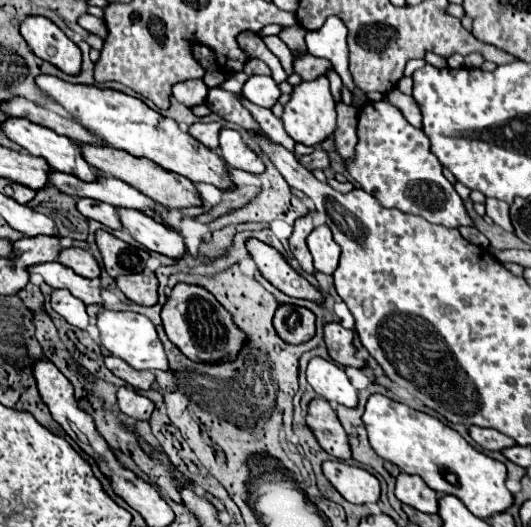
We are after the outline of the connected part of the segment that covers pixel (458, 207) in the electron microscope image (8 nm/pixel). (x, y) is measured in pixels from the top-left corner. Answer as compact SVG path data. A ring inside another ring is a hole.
M388 100L368 102L360 108L356 158L346 162L346 168L362 190L372 194L384 208L416 214L446 228L474 226L462 198L444 178L442 164L432 154L428 136L420 128L408 124L402 112Z

